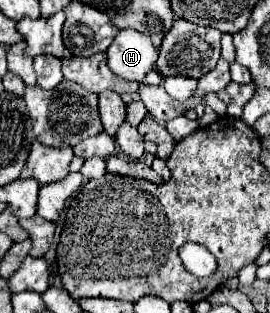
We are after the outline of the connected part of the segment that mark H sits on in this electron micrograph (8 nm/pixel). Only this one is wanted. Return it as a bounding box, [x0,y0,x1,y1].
[106,30,158,82]

